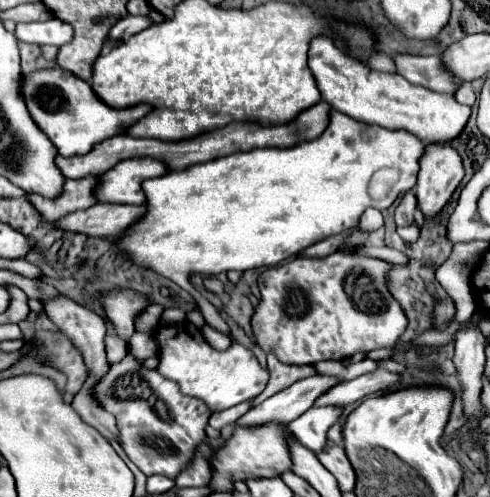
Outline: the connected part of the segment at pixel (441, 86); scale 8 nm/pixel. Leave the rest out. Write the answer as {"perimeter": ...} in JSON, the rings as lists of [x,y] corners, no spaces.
{"perimeter":[[[396,52],[392,60],[396,64],[396,72],[418,86],[426,86],[430,90],[448,94],[454,94],[460,86],[460,82],[452,80],[450,74],[442,68],[438,56],[412,56]]]}

